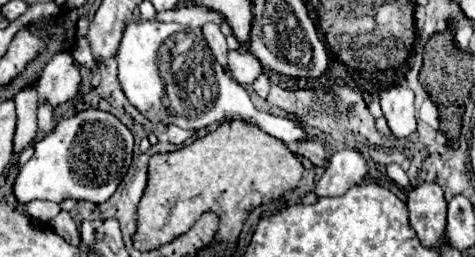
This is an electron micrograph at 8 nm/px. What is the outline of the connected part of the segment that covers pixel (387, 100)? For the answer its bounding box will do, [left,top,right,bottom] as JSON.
[379,86,417,138]

